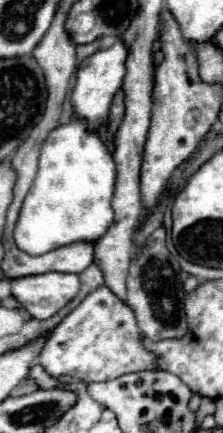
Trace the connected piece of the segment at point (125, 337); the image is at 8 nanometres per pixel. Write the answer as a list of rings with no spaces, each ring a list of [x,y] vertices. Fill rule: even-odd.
[[[105,285],[87,295],[81,305],[55,327],[39,355],[39,363],[53,377],[59,377],[59,373],[71,373],[75,381],[81,379],[87,383],[159,369],[157,355],[143,347],[133,309],[123,299],[117,299],[117,295],[113,295],[113,291],[109,291]]]

